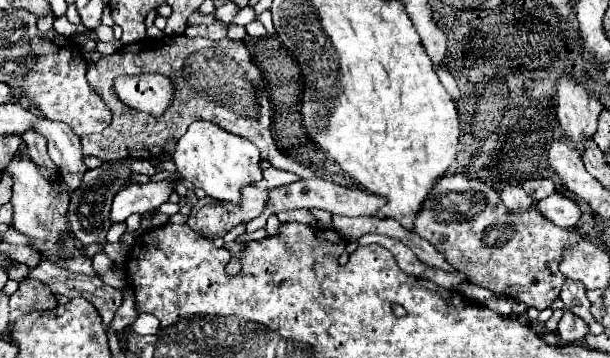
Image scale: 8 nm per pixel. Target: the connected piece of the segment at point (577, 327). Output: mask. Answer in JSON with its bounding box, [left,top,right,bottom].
[558,310,588,342]

